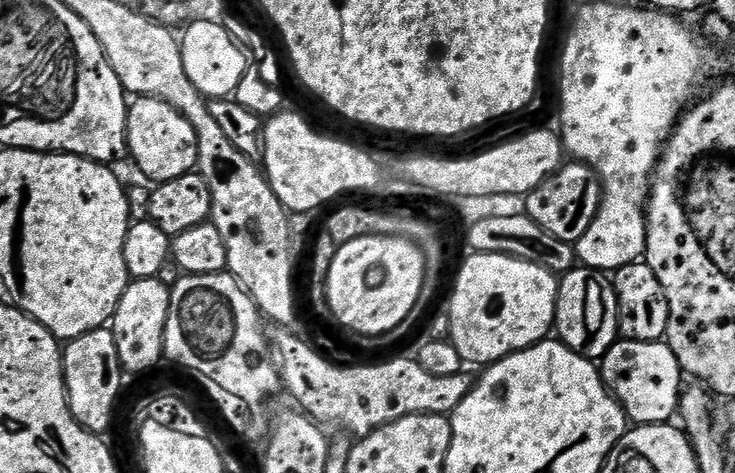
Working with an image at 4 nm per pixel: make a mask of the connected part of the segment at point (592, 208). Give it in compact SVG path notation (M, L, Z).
M565 162L556 173L546 178L546 182L542 182L523 197L523 211L534 218L534 222L538 222L538 226L542 226L546 234L554 234L554 238L562 238L562 242L575 246L582 234L590 230L590 222L594 222L600 209L601 195L600 177L590 165Z

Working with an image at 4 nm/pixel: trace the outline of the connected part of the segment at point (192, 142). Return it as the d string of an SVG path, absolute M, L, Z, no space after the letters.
M141 96L131 101L128 109L128 150L131 163L136 163L141 174L149 176L152 180L148 180L152 182L182 178L197 167L200 159L194 126L190 126L187 118L174 110L174 106L154 96Z

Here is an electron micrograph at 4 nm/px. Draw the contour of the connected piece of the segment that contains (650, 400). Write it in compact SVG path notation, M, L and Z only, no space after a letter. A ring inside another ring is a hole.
M617 339L603 356L599 369L604 385L624 407L633 425L667 424L677 415L682 395L682 373L678 358L674 358L674 350L670 350L667 342Z

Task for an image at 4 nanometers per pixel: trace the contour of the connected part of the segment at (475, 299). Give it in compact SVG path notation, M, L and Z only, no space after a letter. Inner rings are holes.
M502 254L469 255L469 260L460 268L456 285L452 288L452 301L446 307L450 320L452 345L464 359L465 365L487 366L515 352L539 344L553 331L556 322L556 299L560 289L557 273L546 270L534 262L510 258Z

